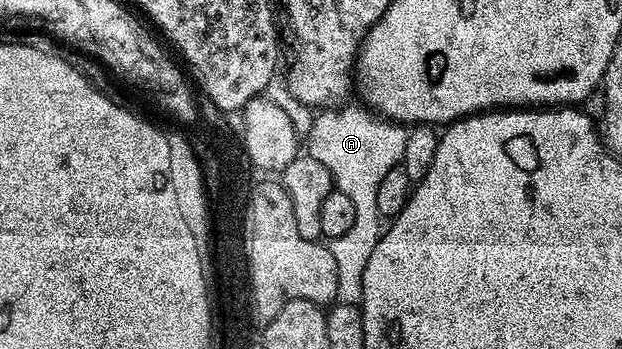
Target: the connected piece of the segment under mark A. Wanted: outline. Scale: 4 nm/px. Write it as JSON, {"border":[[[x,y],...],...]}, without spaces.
{"border":[[[351,104],[342,108],[320,109],[305,137],[306,153],[313,160],[325,164],[331,173],[334,189],[345,192],[357,211],[353,228],[349,228],[345,236],[337,236],[329,242],[331,255],[337,263],[337,299],[350,306],[359,306],[363,301],[365,264],[369,264],[369,256],[373,256],[373,248],[377,248],[379,243],[381,219],[377,212],[377,188],[385,172],[402,163],[405,152],[405,130],[400,123],[372,116],[366,109],[358,109],[354,110]]]}

